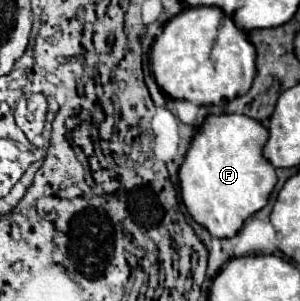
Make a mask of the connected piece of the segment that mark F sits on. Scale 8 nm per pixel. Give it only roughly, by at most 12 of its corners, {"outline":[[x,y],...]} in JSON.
{"outline":[[209,115],[179,169],[189,215],[217,239],[277,183],[269,131]]}

